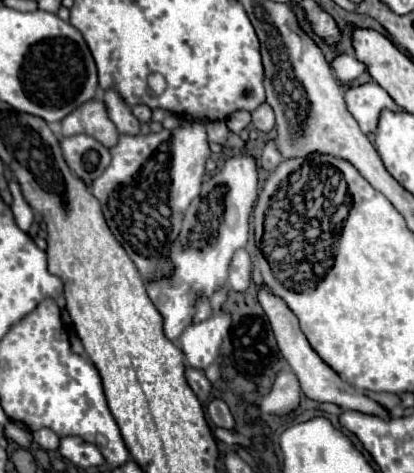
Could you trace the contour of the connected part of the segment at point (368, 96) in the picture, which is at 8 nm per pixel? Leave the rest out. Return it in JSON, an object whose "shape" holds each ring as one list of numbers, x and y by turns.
{"shape":[[376,83,350,87,344,93,344,99,346,99,350,115,358,121,358,125,364,133,374,133,376,131,378,115,384,107,392,109,392,111,398,111,398,105,394,103,394,99]]}

